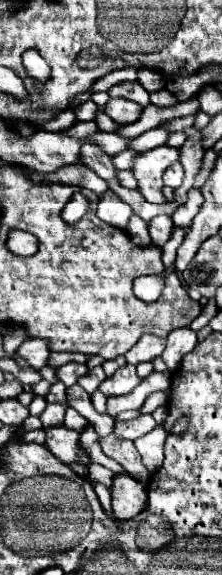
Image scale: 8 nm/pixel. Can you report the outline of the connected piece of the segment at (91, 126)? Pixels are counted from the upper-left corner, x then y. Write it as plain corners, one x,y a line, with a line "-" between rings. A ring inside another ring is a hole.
86,121
86,123
76,123
76,125
72,125
70,129
64,129
64,131
60,131
60,133
70,135
70,137
76,137
76,139
84,139
84,137
88,137
90,133
96,133
96,131
98,131
96,123
94,123
94,121

